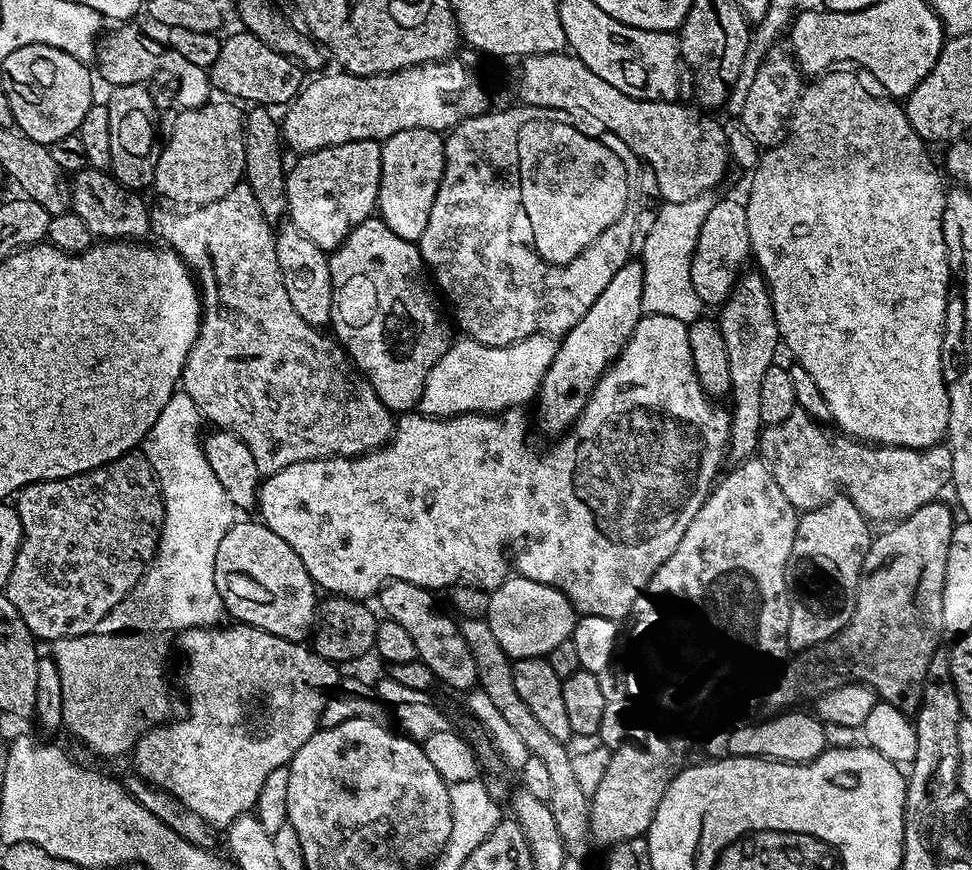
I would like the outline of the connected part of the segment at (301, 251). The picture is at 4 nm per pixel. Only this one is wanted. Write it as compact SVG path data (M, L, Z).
M291 222L285 223L284 229L275 233L278 266L282 270L282 286L286 286L286 295L298 315L310 326L323 329L332 322L332 279L328 265L329 253L323 252L302 230L298 230Z

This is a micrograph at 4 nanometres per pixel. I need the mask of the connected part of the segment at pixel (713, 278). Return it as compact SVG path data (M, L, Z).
M717 199L710 214L706 214L706 222L702 222L698 242L692 249L690 278L694 282L694 290L698 290L701 305L719 306L727 300L742 275L740 267L747 260L749 263L751 246L747 207L741 201L739 204L736 200Z

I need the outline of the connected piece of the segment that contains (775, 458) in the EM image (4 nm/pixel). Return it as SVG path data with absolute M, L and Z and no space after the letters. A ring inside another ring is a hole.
M797 407L790 414L790 418L767 425L761 431L759 459L763 460L770 474L774 474L774 482L778 482L782 494L786 494L786 499L798 510L817 508L839 490L851 498L854 506L858 506L865 520L899 522L922 506L933 503L939 497L936 495L944 487L949 487L952 479L952 452L948 449L947 443L934 444L931 448L890 448L873 446L847 434L840 435L835 431L827 432L828 430L825 425L812 420L810 414L806 414L806 410Z

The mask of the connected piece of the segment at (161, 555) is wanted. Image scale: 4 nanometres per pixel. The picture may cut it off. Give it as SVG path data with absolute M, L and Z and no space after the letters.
M183 390L175 392L170 398L170 402L166 402L166 406L162 406L162 410L158 414L154 426L150 426L150 430L146 433L142 441L142 455L150 462L150 466L154 470L157 480L160 482L160 493L164 496L164 529L160 532L160 545L156 547L156 555L152 557L152 563L148 565L148 571L133 586L128 597L122 602L118 602L118 606L114 606L114 610L110 610L110 614L106 614L106 618L102 618L102 622L98 622L96 631L87 632L85 636L75 636L69 640L57 640L51 645L50 655L55 660L58 666L58 674L62 678L63 727L65 729L72 728L73 734L82 743L89 744L100 756L120 756L123 752L124 755L131 753L132 749L136 746L137 736L140 735L142 729L145 727L144 719L152 720L148 722L164 722L173 715L173 713L171 714L172 696L168 693L167 682L164 681L164 664L160 661L159 650L156 649L156 636L162 635L163 632L179 634L188 628L210 628L219 625L223 621L220 619L225 619L226 616L224 603L218 594L218 586L214 586L214 558L218 554L218 545L222 542L222 538L226 538L226 534L230 531L232 525L237 523L238 510L230 502L226 490L222 490L222 482L218 482L218 478L214 478L214 470L210 470L210 466L206 462L200 424L202 425L200 407Z

